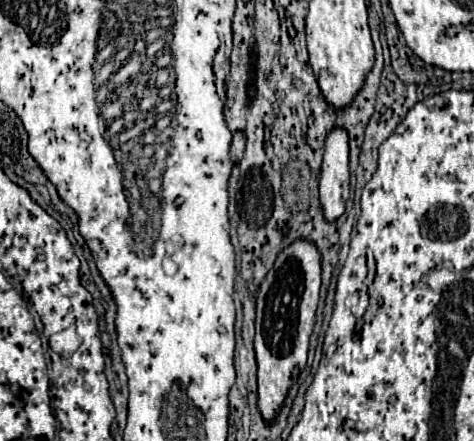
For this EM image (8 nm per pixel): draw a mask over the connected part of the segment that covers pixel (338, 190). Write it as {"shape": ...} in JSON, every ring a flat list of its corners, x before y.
{"shape":[[332,127,324,139,320,173,320,201,328,221,344,213,344,203,350,193,348,179,348,131,344,127]]}

